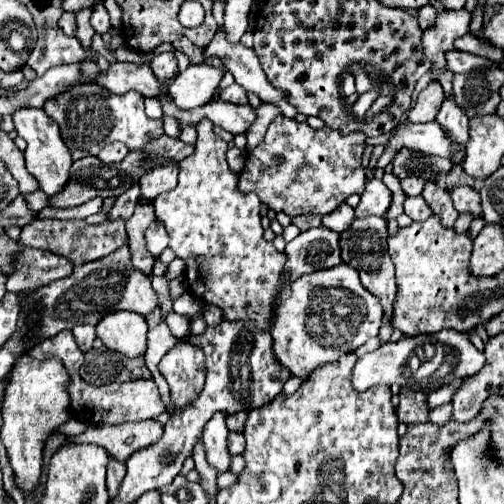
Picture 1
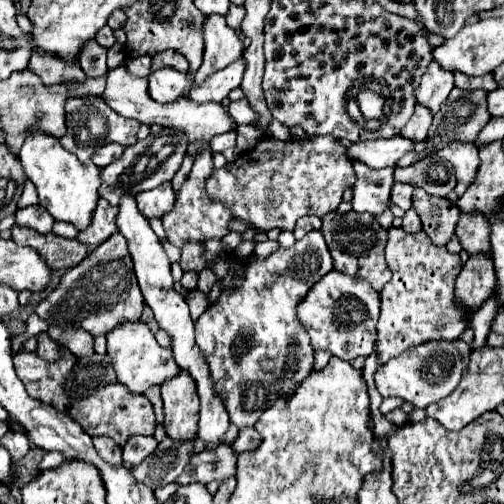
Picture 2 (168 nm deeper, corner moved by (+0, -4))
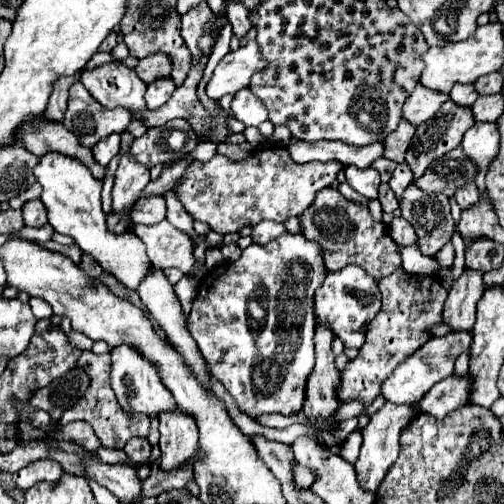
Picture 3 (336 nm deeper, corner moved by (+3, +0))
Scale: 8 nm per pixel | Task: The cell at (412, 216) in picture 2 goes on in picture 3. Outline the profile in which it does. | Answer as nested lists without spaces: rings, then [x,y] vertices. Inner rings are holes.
[[[401,216],[393,218],[393,222],[389,224],[389,234],[397,246],[411,246],[417,242],[413,226],[409,222],[405,222]]]

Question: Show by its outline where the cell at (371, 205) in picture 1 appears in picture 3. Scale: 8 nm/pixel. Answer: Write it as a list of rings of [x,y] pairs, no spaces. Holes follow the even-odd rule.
[[[347,166],[347,168],[345,168],[345,176],[347,176],[347,184],[349,184],[355,192],[359,192],[361,196],[365,196],[367,200],[377,198],[377,188],[379,188],[379,184],[381,184],[377,170],[373,170],[373,168],[359,170],[359,168],[355,168],[355,166]]]

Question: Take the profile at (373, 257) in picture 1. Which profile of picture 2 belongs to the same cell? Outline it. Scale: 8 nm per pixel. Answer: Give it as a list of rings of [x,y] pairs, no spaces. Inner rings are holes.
[[[350,210],[348,214],[328,214],[322,222],[322,232],[334,258],[334,268],[356,280],[366,280],[370,286],[374,286],[374,290],[380,292],[392,278],[392,272],[384,260],[386,230],[376,222],[374,216],[358,214],[354,210]]]

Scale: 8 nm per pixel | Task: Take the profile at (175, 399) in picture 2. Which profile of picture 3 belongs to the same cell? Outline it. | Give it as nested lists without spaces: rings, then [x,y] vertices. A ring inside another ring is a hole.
[[[183,412],[163,414],[159,418],[161,426],[161,440],[159,450],[161,456],[157,458],[159,470],[175,470],[181,468],[197,454],[197,426],[193,418],[187,418]]]

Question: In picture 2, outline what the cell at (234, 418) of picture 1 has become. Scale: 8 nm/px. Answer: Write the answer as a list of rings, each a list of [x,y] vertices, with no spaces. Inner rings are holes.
[[[240,428],[238,438],[232,442],[234,452],[242,452],[242,450],[252,450],[254,446],[258,446],[258,432],[254,428]]]

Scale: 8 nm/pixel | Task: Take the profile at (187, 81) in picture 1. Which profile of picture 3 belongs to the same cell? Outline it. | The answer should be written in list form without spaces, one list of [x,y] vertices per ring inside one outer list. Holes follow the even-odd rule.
[[[255,40],[241,46],[237,52],[229,52],[213,72],[213,78],[207,84],[207,96],[213,100],[223,98],[225,94],[235,94],[241,88],[247,88],[251,76],[267,68],[267,60],[259,50]]]

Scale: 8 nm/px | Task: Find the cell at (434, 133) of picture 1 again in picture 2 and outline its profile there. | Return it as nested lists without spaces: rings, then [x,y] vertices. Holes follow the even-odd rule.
[[[392,136],[392,138],[378,138],[372,142],[358,142],[348,148],[350,160],[360,160],[370,168],[386,168],[396,166],[396,162],[414,150],[414,140],[404,136]]]

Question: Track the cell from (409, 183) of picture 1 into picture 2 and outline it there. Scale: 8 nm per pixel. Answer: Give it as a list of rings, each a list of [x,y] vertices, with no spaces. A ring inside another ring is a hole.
[[[394,184],[392,202],[396,206],[400,206],[402,210],[408,210],[412,206],[412,190],[414,190],[414,186],[410,186],[410,184]]]

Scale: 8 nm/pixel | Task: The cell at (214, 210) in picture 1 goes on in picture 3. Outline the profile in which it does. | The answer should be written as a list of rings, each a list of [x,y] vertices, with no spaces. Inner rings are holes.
[[[345,266],[345,270],[337,270],[325,276],[321,288],[315,292],[315,314],[319,320],[331,324],[335,336],[343,340],[347,348],[363,346],[365,326],[375,318],[381,310],[381,292],[377,280],[369,276],[361,266]]]

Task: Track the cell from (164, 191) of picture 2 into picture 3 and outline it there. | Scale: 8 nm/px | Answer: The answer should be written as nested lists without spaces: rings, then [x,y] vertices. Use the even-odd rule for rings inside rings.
[[[147,196],[139,198],[131,210],[131,220],[137,224],[159,224],[165,220],[165,198],[163,196]]]

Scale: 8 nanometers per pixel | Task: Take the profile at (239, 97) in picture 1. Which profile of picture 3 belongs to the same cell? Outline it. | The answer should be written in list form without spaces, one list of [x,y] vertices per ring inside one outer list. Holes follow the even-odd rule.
[[[243,88],[235,94],[231,110],[233,110],[235,118],[241,120],[245,126],[255,126],[257,128],[261,122],[269,120],[267,118],[267,108],[249,88]]]

